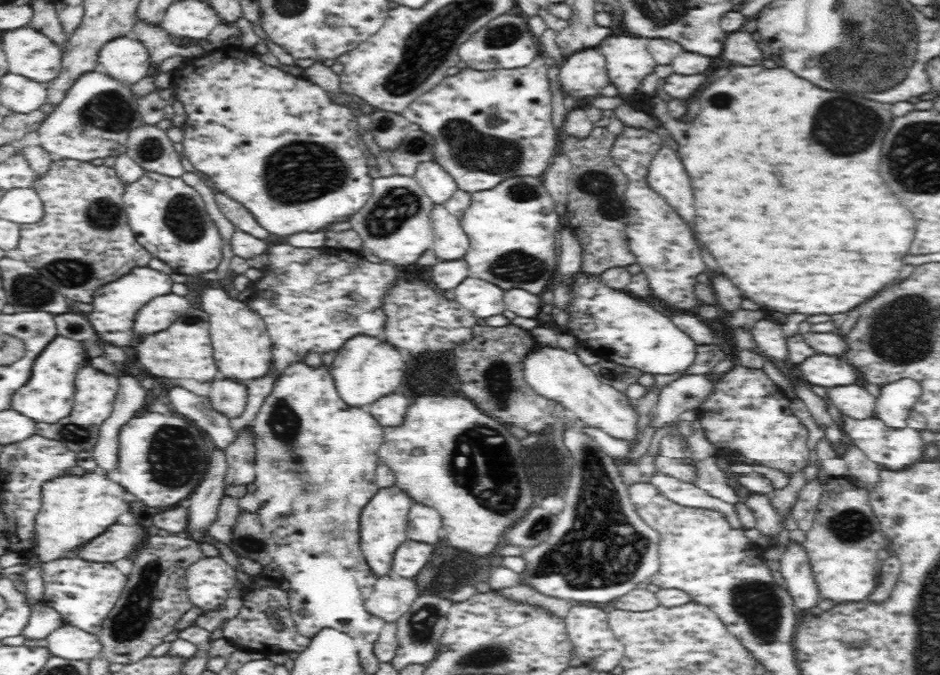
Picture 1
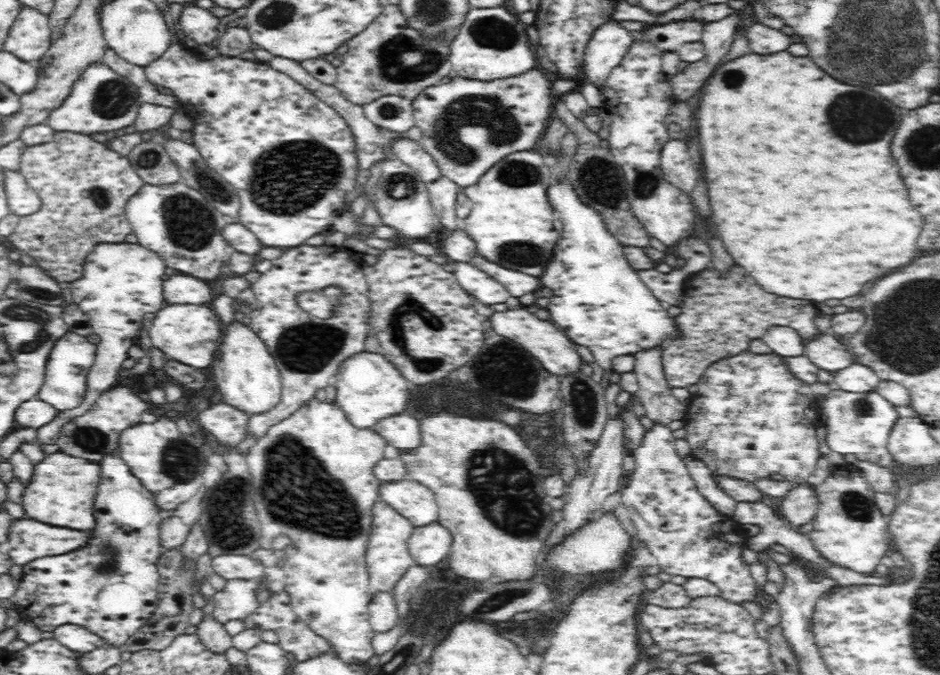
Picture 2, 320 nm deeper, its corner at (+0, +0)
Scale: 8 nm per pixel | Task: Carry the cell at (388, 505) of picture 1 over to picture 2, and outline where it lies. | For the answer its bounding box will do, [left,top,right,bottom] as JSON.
[365,500,415,593]

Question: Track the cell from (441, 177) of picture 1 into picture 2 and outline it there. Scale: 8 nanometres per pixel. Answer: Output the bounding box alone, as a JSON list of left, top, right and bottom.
[390,135,442,183]

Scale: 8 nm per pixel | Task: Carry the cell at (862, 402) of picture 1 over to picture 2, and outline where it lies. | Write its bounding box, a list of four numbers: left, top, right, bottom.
[833,361,880,392]

